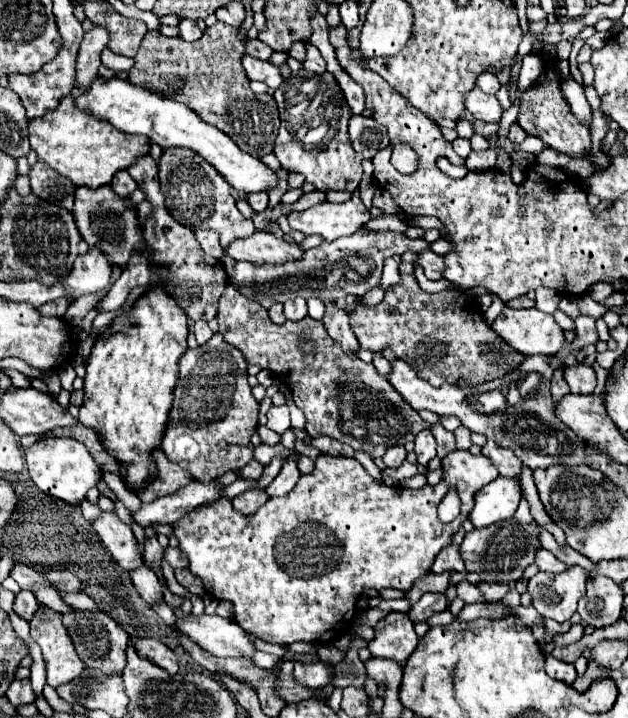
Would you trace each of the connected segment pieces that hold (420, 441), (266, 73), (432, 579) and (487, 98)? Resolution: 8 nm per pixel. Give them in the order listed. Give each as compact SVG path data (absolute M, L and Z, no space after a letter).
M424 429L424 431L420 431L416 435L414 453L416 453L420 465L428 465L430 459L436 457L436 439L434 439L434 435L428 429Z
M244 55L242 63L244 63L244 69L246 69L246 73L248 73L248 77L252 81L262 81L270 89L278 89L280 87L280 83L282 83L280 69L274 67L270 61L260 61L260 59L254 59L250 55Z
M428 573L428 577L418 579L418 583L406 593L406 599L410 603L416 603L424 593L444 593L448 589L448 583L450 583L448 573L442 573L442 575Z
M474 87L466 95L466 111L470 111L476 119L494 121L494 123L498 123L500 115L502 115L502 107L498 105L496 97L482 93L478 87Z

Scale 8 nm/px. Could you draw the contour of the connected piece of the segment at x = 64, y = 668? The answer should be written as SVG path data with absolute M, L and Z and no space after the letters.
M40 605L40 611L32 617L30 621L30 633L32 633L32 639L40 645L42 649L42 655L44 655L44 663L46 663L46 683L50 687L60 687L72 679L76 679L82 671L84 671L84 663L78 659L76 651L74 651L74 645L70 641L70 635L66 631L66 627L62 625L62 615Z

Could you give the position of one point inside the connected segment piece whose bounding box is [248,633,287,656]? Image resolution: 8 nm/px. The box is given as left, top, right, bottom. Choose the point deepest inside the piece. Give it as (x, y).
(260, 645)

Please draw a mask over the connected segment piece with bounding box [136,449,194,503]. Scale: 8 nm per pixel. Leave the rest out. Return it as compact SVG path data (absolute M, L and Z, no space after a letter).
M156 449L154 451L154 457L156 457L156 465L158 465L158 477L154 481L150 481L144 489L136 491L136 495L144 501L144 503L150 503L162 495L170 495L174 491L178 491L180 487L188 485L190 481L194 481L190 477L190 473L186 473L186 469L182 469L180 465L174 465L172 461L166 459L166 455Z

